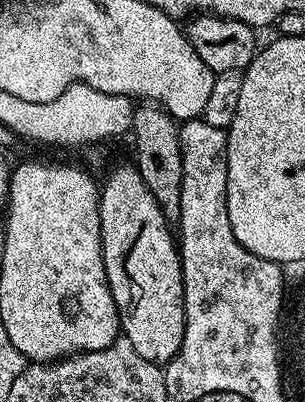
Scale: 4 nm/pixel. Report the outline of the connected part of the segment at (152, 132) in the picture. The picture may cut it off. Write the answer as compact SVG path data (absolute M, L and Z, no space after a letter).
M141 103L132 119L131 139L136 139L136 160L134 166L146 182L146 190L154 194L162 214L169 222L179 221L182 206L182 150L180 149L180 130L177 121L159 104Z

